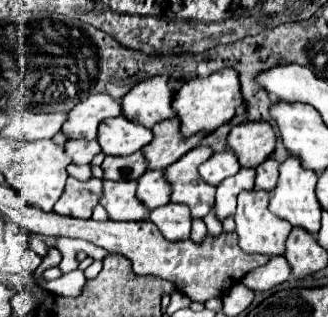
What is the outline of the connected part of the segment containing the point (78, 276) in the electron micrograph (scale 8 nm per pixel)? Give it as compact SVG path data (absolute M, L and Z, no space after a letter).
M81 269L71 271L71 273L65 273L63 277L59 277L59 279L55 279L55 281L49 281L49 283L45 281L45 283L43 283L43 287L45 287L47 291L53 291L53 293L57 293L57 295L67 295L67 297L79 295L81 289L83 289L83 285L85 285L85 275L83 275Z

